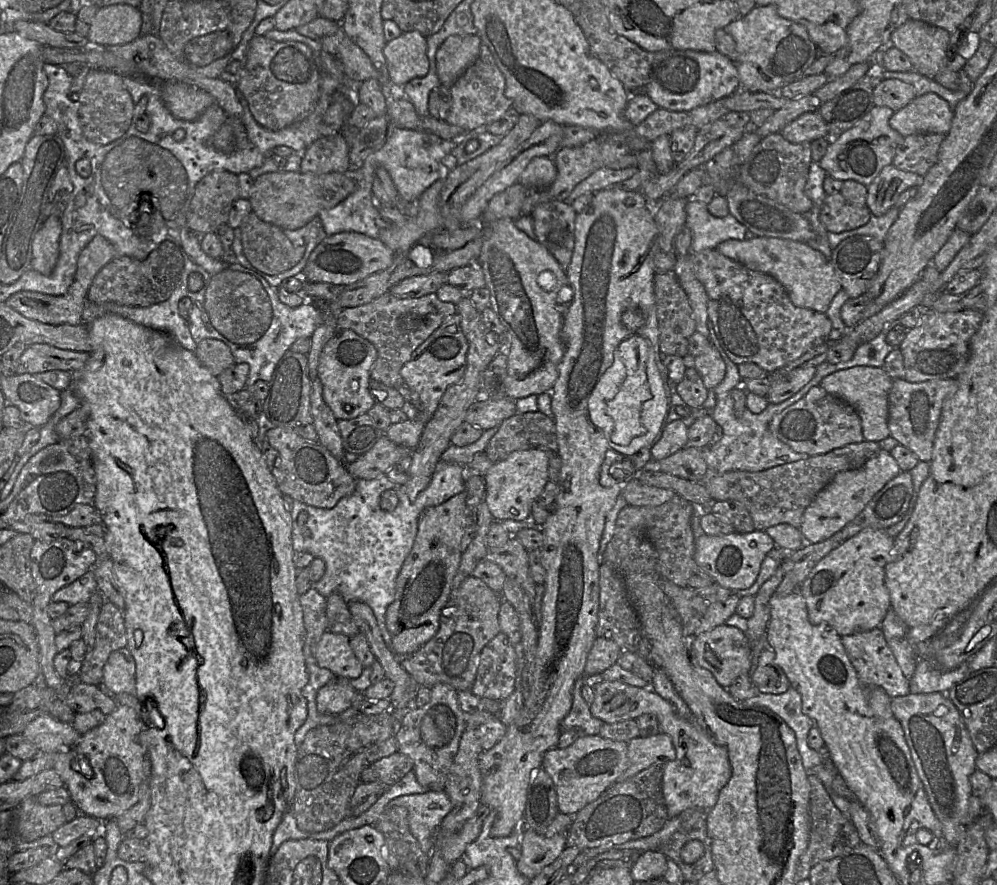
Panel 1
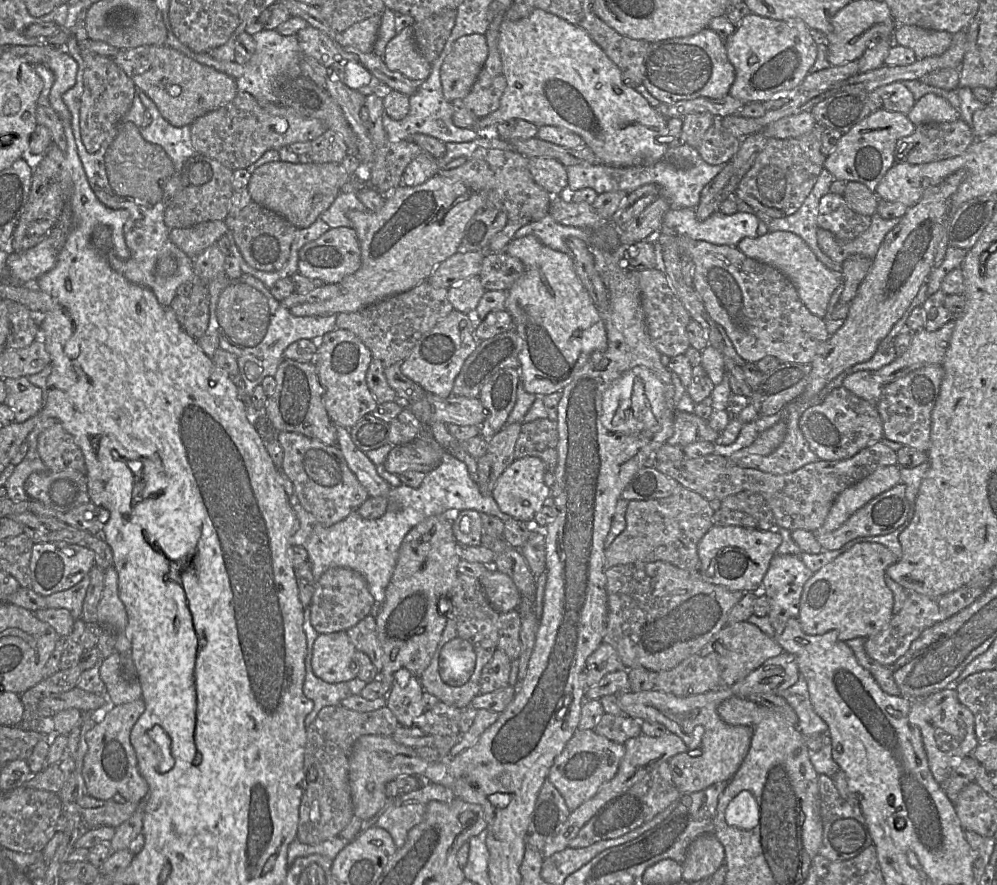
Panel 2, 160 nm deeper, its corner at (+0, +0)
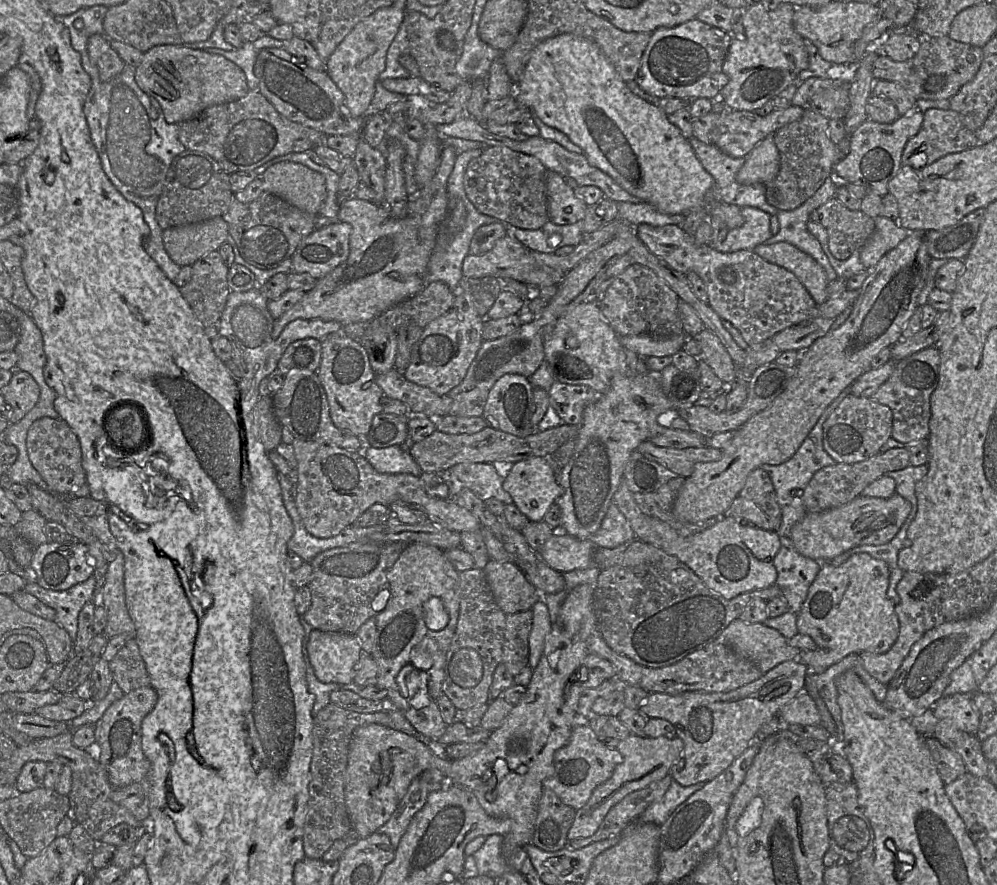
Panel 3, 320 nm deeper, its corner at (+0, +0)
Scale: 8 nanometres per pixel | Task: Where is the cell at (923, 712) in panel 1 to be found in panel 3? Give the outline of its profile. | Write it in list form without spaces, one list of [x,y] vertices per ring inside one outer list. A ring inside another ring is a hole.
[[[956,693],[941,698],[933,707],[938,719],[933,737],[943,745],[948,745],[951,733],[960,730],[976,734],[980,723],[980,713],[974,706],[970,694]]]

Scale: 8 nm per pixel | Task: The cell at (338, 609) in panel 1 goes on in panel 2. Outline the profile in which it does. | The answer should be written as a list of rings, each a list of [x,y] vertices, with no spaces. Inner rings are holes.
[[[368,615],[346,631],[358,651],[367,654],[378,673],[382,669],[383,650],[378,640],[376,618]]]

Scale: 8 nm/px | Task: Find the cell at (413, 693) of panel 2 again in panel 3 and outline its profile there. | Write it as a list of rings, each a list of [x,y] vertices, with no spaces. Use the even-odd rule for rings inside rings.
[[[434,700],[421,709],[409,707],[403,714],[424,739],[437,745],[437,741],[444,734],[447,724]]]

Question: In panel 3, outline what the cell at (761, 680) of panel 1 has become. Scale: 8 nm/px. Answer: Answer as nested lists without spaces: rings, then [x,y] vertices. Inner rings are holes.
[[[800,660],[782,662],[759,679],[728,692],[649,693],[639,707],[646,718],[662,718],[675,727],[684,742],[682,758],[671,766],[672,778],[682,786],[717,777],[753,742],[760,728],[805,688],[809,669]]]

